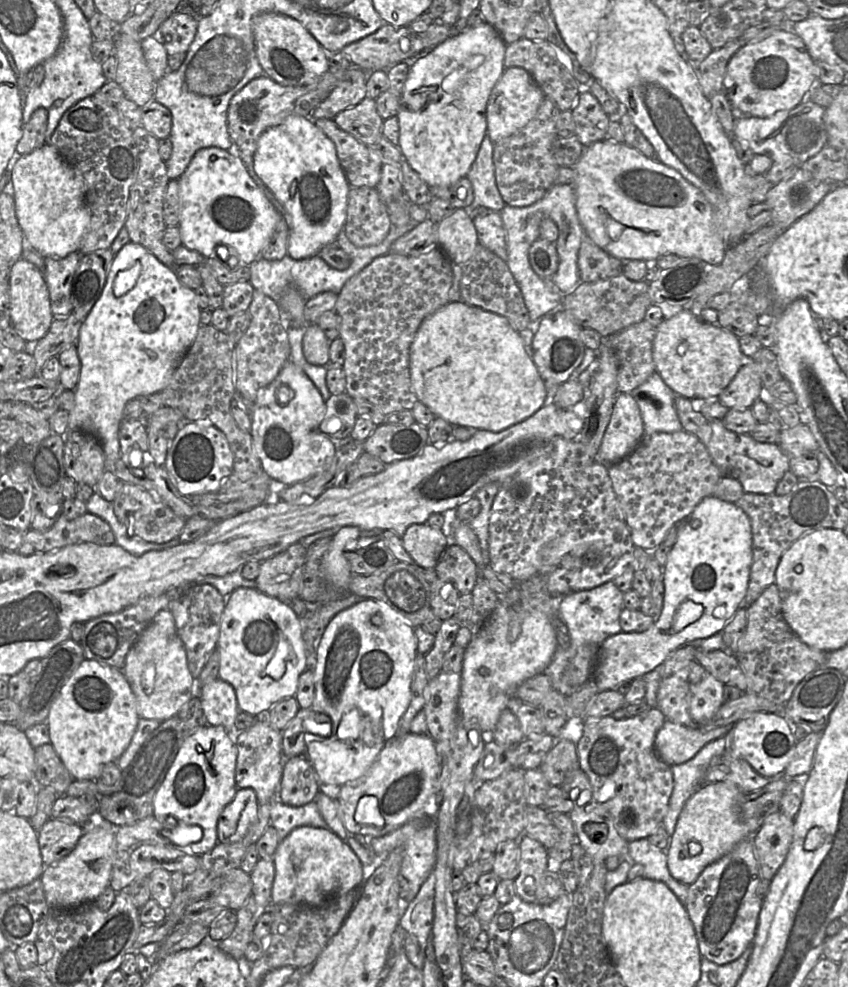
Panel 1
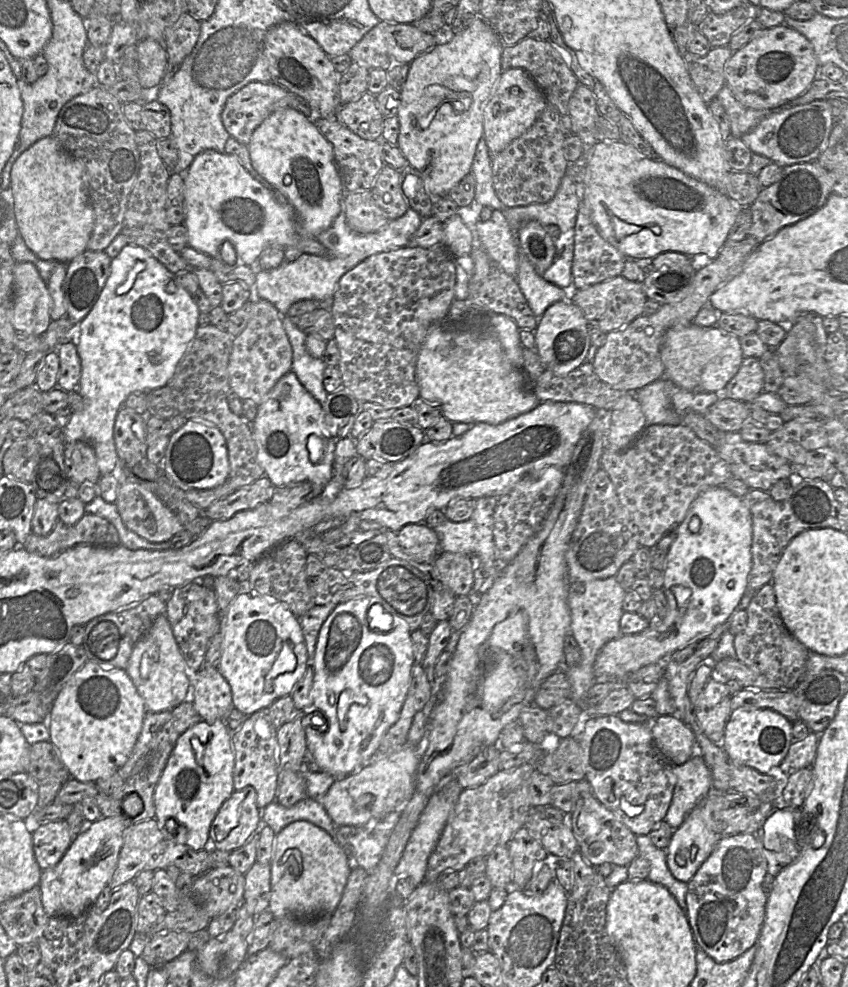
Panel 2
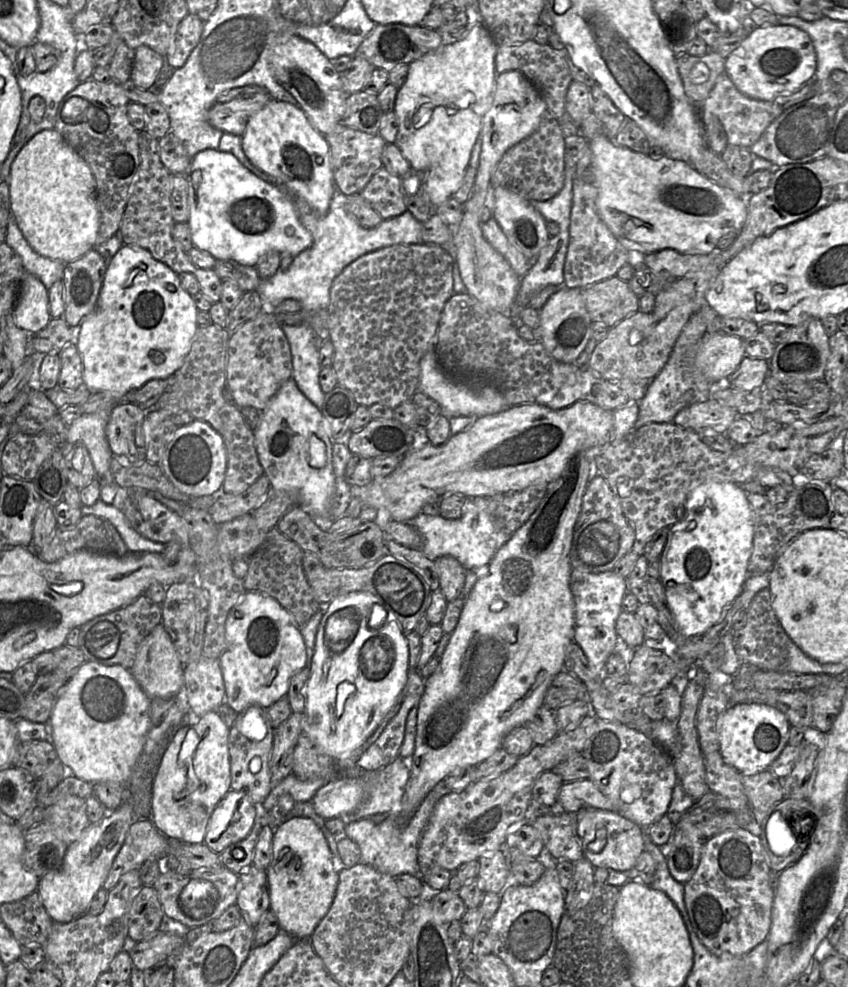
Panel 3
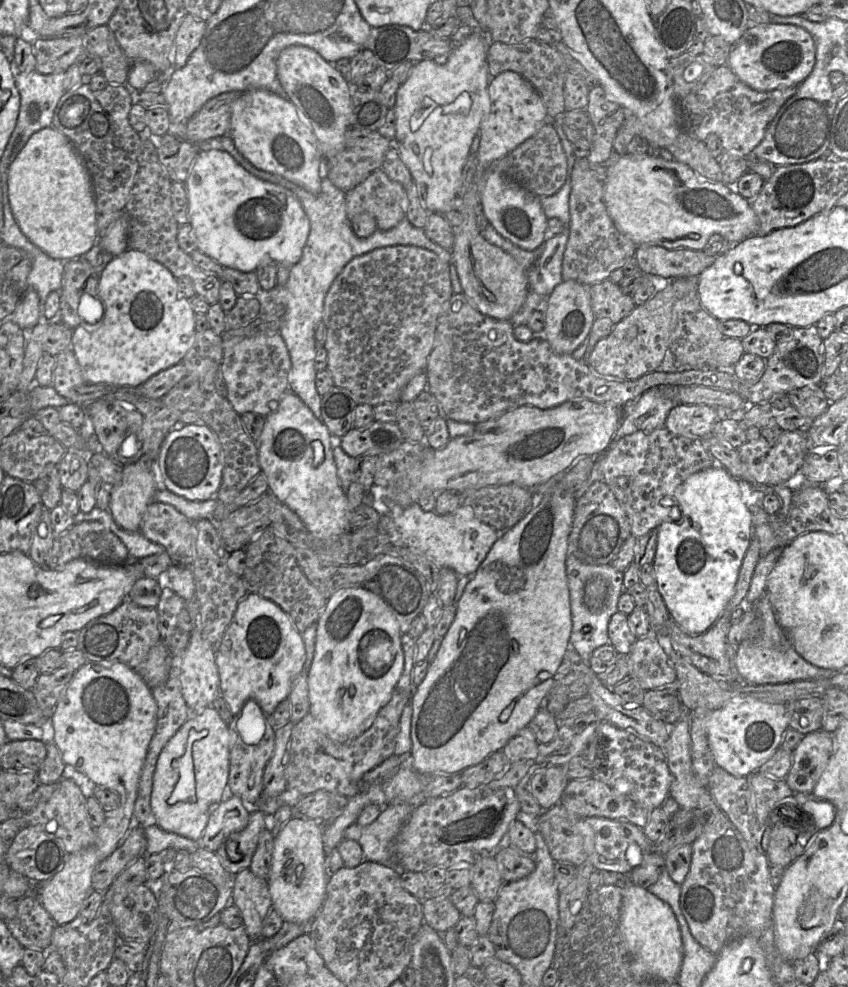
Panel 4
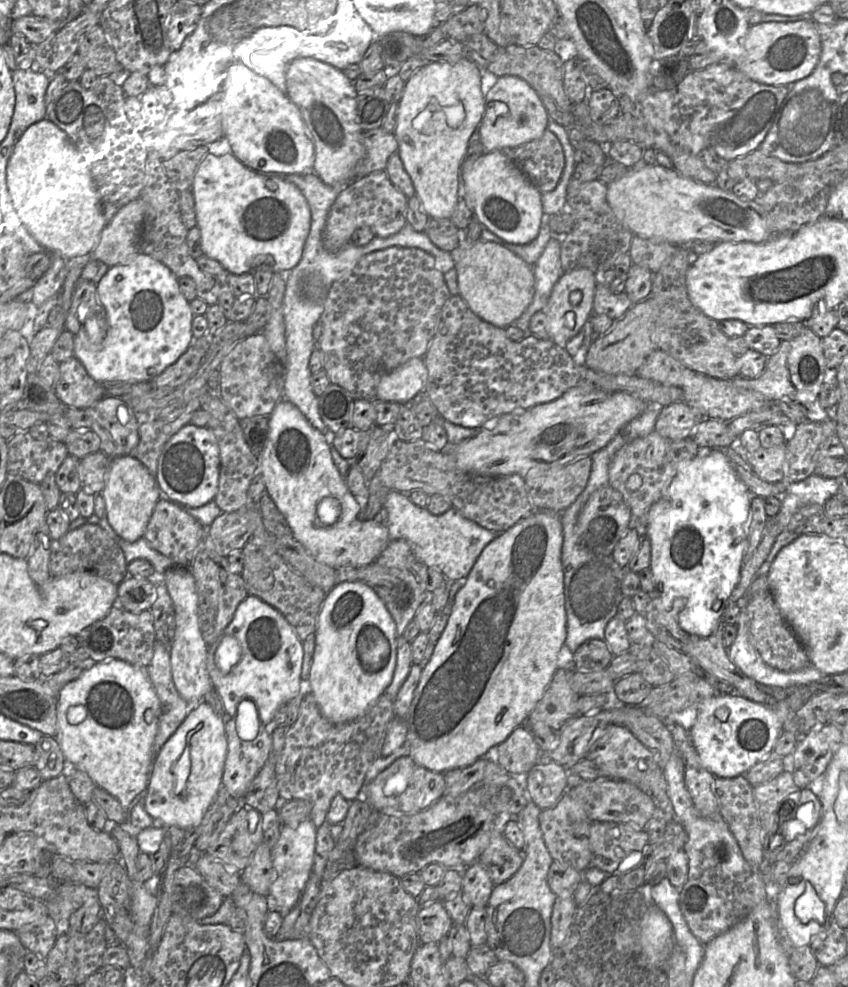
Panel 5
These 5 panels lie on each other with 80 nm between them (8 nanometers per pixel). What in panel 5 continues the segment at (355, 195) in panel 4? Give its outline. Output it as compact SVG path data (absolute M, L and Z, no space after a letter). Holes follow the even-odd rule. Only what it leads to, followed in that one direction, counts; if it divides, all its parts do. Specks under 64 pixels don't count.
M384 170L374 171L364 177L355 179L342 187L331 206L322 242L328 252L338 252L350 242L354 231L367 226L375 236L389 237L397 233L406 222L407 197L389 180Z

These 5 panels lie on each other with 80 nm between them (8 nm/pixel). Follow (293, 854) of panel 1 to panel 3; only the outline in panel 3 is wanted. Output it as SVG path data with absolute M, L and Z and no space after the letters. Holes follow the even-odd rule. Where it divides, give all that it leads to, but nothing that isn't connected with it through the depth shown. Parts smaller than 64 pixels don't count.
M292 817L277 825L272 849L273 858L266 870L270 910L277 917L281 930L295 939L309 939L332 905L339 881L340 861L334 861L322 829L308 817Z

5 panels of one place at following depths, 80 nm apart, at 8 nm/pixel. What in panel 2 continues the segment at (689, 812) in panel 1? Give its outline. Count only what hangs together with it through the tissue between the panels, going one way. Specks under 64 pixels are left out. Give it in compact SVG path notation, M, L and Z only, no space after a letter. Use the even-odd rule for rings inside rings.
M703 800L673 831L666 860L673 877L688 883L723 836L709 830L702 818Z

